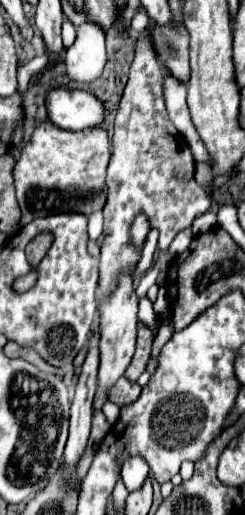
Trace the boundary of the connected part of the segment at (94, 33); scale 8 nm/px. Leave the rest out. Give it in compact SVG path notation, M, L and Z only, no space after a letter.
M83 23L77 29L75 43L67 49L65 69L71 81L93 83L105 69L105 33L95 23Z

